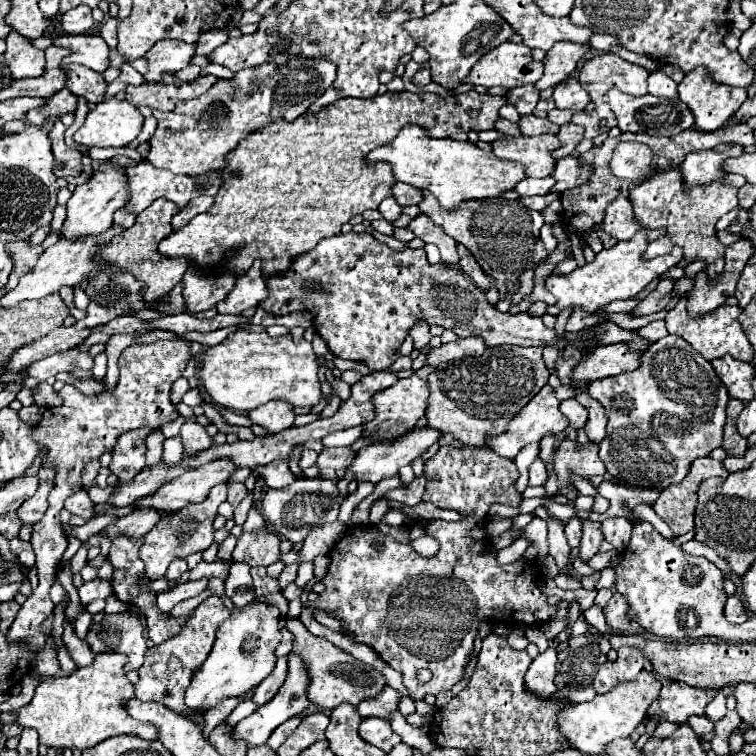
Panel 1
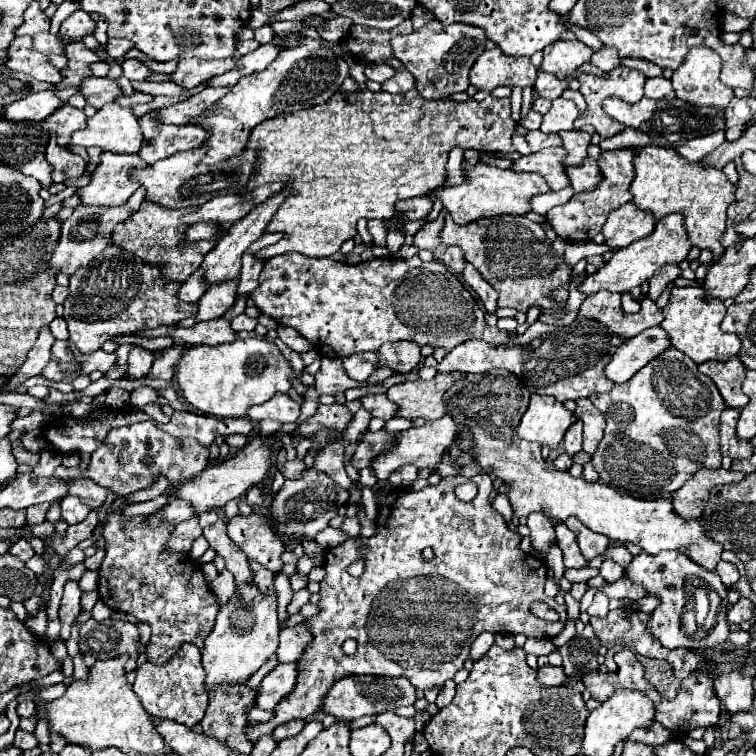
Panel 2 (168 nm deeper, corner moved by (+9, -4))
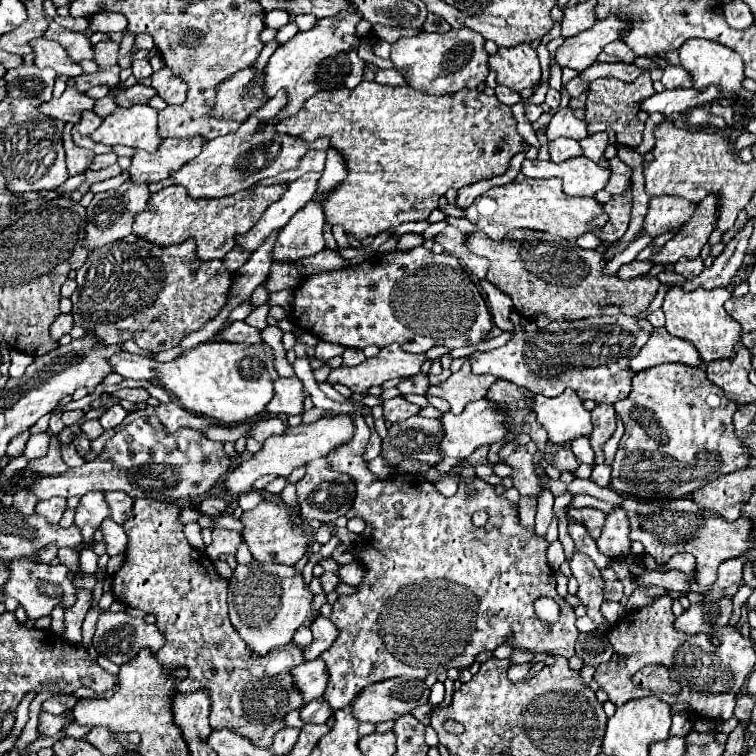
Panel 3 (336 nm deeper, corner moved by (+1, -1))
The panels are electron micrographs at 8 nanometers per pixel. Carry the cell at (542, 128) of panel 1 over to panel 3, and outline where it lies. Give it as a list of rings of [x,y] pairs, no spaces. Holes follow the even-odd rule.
[[[558,137],[558,139],[550,141],[550,159],[552,161],[560,163],[560,161],[564,161],[568,157],[576,157],[576,155],[582,155],[578,141],[568,139],[568,137]]]

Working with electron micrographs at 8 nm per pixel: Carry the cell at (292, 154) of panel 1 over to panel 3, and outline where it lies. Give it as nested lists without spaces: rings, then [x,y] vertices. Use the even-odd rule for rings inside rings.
[[[362,81],[354,89],[340,87],[316,93],[294,117],[278,123],[276,129],[278,133],[304,139],[308,143],[318,137],[328,137],[330,147],[344,157],[348,175],[336,189],[324,195],[324,221],[332,227],[342,225],[346,235],[360,241],[404,221],[426,221],[448,187],[460,189],[480,179],[502,175],[508,169],[508,161],[516,153],[524,151],[524,141],[516,131],[510,107],[500,103],[496,95],[486,97],[476,89],[432,97],[412,89],[410,85],[388,87]]]

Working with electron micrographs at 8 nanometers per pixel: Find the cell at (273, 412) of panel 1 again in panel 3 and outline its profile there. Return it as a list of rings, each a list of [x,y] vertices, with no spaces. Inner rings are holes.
[[[278,379],[274,387],[276,395],[268,403],[266,413],[272,417],[278,415],[302,415],[304,411],[304,387],[300,379]]]

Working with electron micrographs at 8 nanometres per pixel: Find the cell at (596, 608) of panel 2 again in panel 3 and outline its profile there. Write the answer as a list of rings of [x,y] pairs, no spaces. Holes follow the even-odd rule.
[[[604,601],[602,607],[600,607],[600,611],[602,611],[602,615],[604,615],[610,623],[616,623],[616,621],[626,613],[626,609],[624,609],[620,603],[614,603],[614,601]]]

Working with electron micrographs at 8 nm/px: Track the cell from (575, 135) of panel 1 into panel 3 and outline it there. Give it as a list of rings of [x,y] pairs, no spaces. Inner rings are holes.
[[[594,133],[594,135],[580,139],[580,147],[582,147],[584,157],[592,159],[596,165],[602,165],[602,167],[608,167],[608,161],[604,159],[606,145],[608,145],[608,133]]]

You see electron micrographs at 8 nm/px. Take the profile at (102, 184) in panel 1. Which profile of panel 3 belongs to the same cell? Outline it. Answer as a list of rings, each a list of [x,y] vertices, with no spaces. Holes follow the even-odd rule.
[[[164,139],[154,153],[136,149],[128,179],[132,183],[158,183],[166,179],[170,171],[176,171],[188,159],[194,159],[204,143],[204,139]]]

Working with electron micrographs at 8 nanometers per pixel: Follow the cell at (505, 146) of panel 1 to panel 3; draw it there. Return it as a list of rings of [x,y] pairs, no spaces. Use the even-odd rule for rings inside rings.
[[[572,157],[562,163],[542,161],[542,159],[524,159],[522,173],[526,177],[560,177],[564,183],[564,193],[572,197],[594,197],[596,191],[604,189],[610,171],[596,165],[588,157]]]

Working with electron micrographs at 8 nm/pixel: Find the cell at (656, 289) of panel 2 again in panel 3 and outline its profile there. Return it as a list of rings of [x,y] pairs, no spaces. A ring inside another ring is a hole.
[[[696,257],[696,259],[680,259],[676,265],[674,265],[674,271],[678,273],[678,275],[682,275],[682,277],[686,277],[686,279],[692,279],[692,277],[696,277],[696,275],[700,275],[700,271],[704,269],[704,263],[702,263],[702,259],[700,257]]]

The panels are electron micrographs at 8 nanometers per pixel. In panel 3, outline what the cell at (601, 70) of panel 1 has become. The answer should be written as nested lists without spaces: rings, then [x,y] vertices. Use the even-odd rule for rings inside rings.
[[[644,71],[644,75],[640,75],[632,83],[624,83],[624,81],[612,79],[612,77],[598,79],[596,83],[590,83],[590,87],[588,87],[586,119],[606,123],[616,133],[616,141],[618,143],[636,147],[636,145],[640,145],[642,131],[644,131],[644,125],[638,119],[640,107],[636,107],[636,103],[640,103],[640,99],[646,99],[650,95],[654,95],[654,87],[652,87],[652,79],[650,79],[648,71]]]

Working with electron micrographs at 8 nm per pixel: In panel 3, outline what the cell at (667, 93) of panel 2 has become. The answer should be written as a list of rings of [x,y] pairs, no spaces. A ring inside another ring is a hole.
[[[668,65],[664,69],[664,75],[662,75],[662,85],[666,89],[686,89],[686,87],[692,87],[692,79],[688,79],[688,73],[684,71],[684,67],[674,67],[674,65]]]

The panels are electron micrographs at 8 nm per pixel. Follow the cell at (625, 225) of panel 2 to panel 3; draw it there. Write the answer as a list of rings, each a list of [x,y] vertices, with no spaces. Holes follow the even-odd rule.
[[[652,197],[648,203],[642,231],[650,237],[668,233],[688,221],[688,215],[692,215],[692,207],[696,207],[696,203],[688,203],[680,197]]]

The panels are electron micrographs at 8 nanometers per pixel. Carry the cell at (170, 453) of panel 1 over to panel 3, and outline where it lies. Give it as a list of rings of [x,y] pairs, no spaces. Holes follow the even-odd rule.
[[[134,499],[132,513],[124,521],[124,533],[128,535],[126,559],[122,567],[112,575],[112,593],[114,597],[134,609],[142,609],[144,613],[156,615],[156,627],[164,633],[166,643],[160,651],[156,651],[156,659],[162,665],[162,671],[168,679],[176,669],[186,669],[186,679],[172,679],[182,691],[182,687],[208,687],[212,695],[212,711],[210,711],[210,727],[212,729],[230,729],[252,741],[254,747],[270,747],[272,737],[278,729],[284,727],[282,719],[288,711],[300,709],[304,703],[296,687],[292,687],[290,669],[304,661],[302,649],[296,643],[288,643],[284,647],[272,649],[268,655],[254,655],[246,643],[236,635],[234,627],[228,619],[228,581],[222,579],[214,567],[214,563],[198,551],[190,547],[182,533],[182,523],[178,519],[178,505],[158,499]]]

